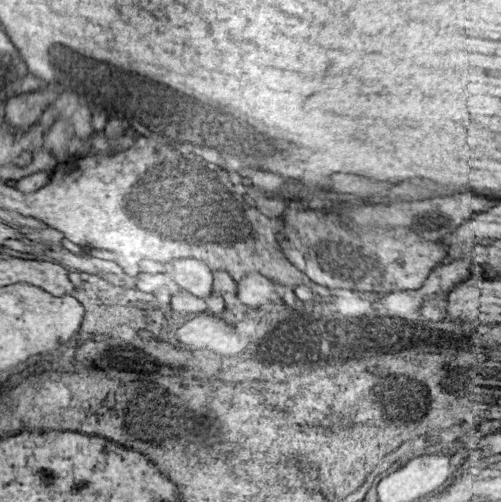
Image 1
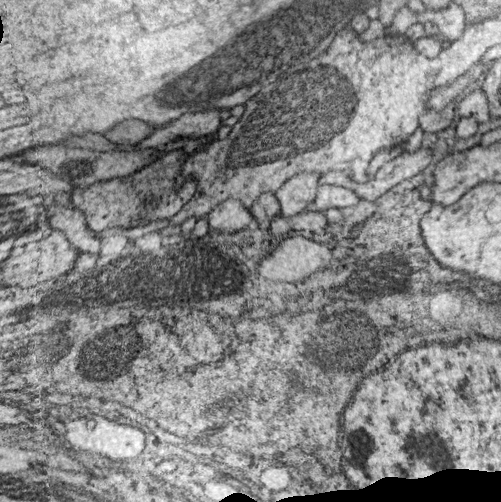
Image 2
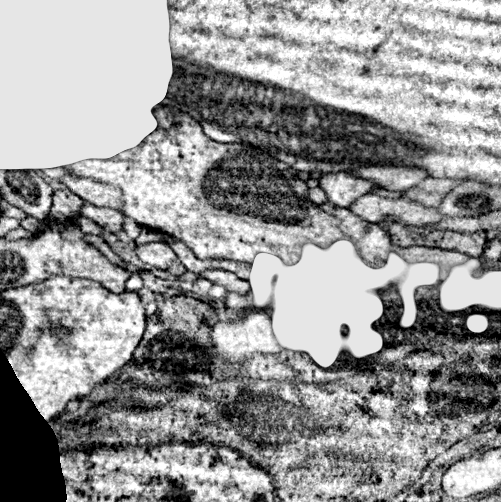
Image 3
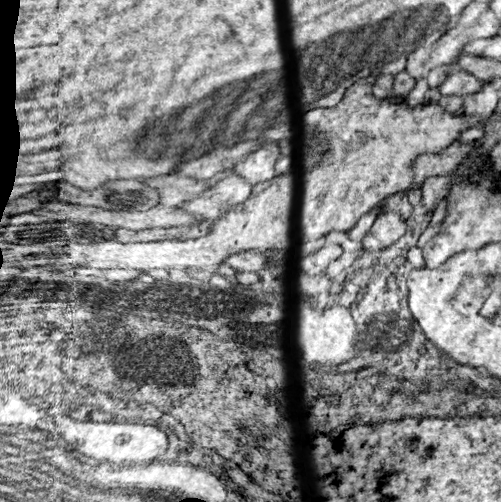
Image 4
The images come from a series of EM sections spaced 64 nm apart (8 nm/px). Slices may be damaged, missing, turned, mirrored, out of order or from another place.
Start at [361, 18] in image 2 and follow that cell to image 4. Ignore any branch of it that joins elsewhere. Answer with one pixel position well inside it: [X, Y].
[383, 89]

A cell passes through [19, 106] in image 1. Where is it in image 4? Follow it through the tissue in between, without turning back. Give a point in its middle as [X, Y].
[485, 70]

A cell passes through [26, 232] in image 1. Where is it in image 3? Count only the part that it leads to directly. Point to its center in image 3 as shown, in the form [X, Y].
[111, 220]

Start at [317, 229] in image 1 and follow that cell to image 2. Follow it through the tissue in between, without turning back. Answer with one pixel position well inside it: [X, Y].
[151, 193]

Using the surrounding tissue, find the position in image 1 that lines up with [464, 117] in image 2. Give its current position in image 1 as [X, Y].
[17, 239]

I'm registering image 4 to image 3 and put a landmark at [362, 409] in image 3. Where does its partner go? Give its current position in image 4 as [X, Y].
[260, 382]

